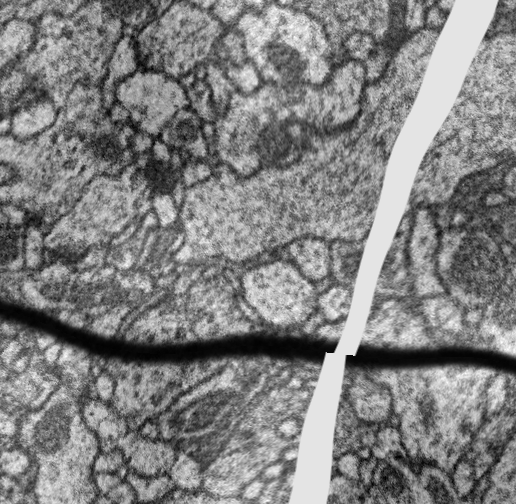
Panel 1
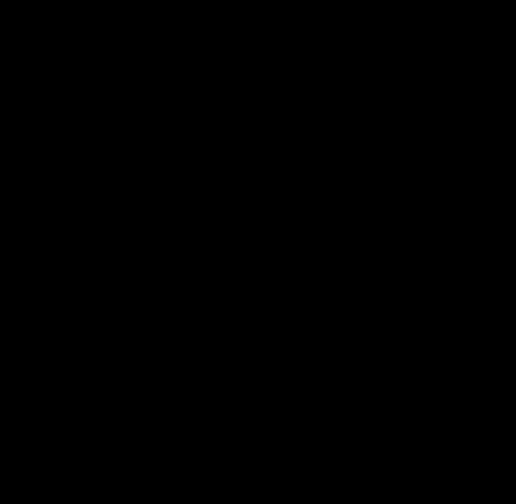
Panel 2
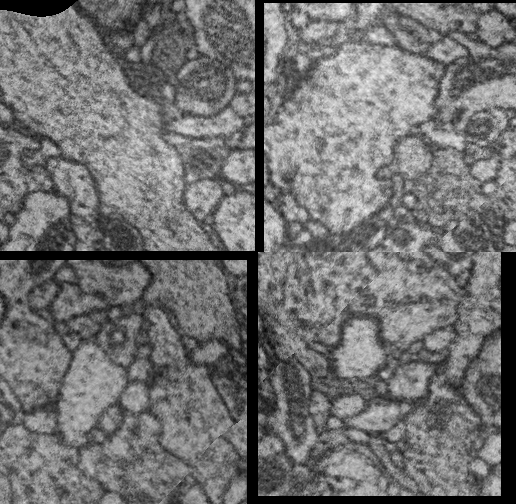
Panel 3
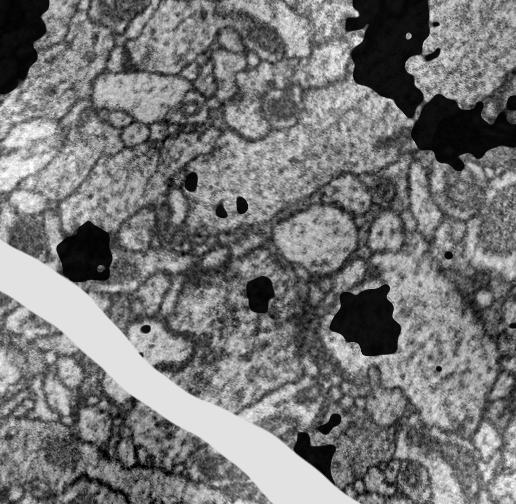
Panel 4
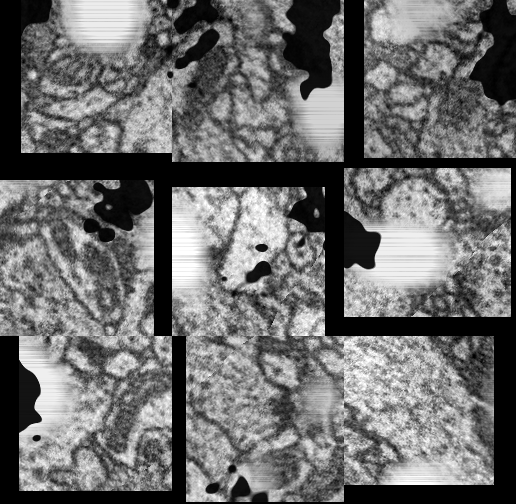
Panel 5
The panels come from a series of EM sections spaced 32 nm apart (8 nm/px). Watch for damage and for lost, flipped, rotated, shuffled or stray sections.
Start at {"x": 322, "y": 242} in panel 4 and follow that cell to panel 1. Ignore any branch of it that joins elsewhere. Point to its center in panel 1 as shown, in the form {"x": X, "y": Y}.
{"x": 281, "y": 297}

